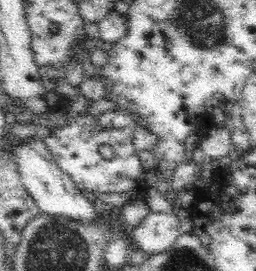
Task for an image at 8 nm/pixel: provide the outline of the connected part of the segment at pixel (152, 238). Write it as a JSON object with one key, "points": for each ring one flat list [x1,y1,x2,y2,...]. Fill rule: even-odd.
{"points":[[172,210,152,212,129,232,131,247,146,252,160,253,170,249,180,235,180,219]]}

